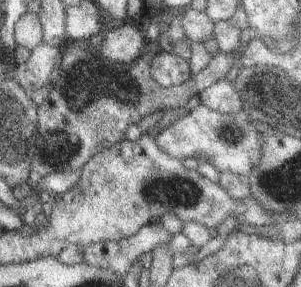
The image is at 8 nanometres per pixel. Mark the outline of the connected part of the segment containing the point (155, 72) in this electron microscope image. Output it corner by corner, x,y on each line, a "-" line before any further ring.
161,50
150,61
151,77
160,85
168,88
186,82
190,78
190,65
187,60
171,52

